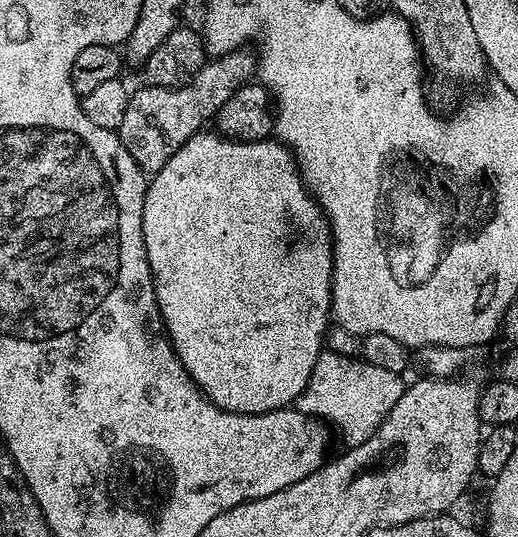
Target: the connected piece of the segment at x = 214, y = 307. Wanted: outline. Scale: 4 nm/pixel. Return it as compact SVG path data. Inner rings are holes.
M199 135L188 139L184 147L164 167L159 173L153 174L152 183L146 186L146 212L144 214L144 232L146 234L146 254L150 269L154 273L154 290L156 291L156 303L162 311L162 324L170 334L170 346L178 353L180 363L188 371L188 375L194 378L194 382L199 385L202 392L207 394L211 401L215 402L222 409L231 411L265 411L267 409L284 409L294 403L302 391L305 390L307 378L312 375L315 356L324 349L324 330L331 324L332 310L330 307L330 287L332 284L332 234L329 224L324 223L324 214L316 207L314 196L308 192L305 184L300 183L298 162L293 160L289 152L284 151L283 146L278 143L235 143L228 137L213 135L206 137Z

